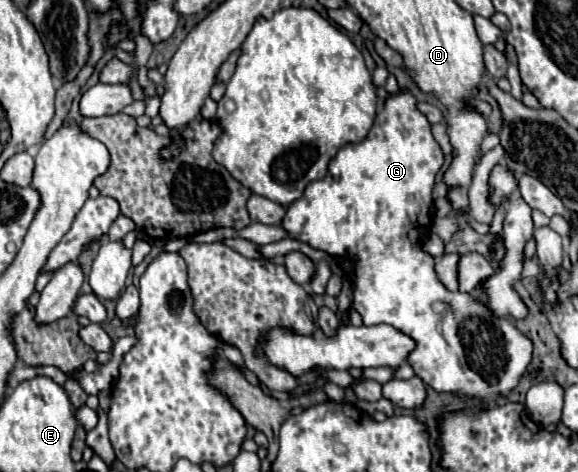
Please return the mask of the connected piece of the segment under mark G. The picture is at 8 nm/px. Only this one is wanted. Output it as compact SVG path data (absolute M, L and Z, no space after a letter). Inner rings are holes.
M401 90L397 94L389 94L387 100L385 100L385 106L381 108L381 112L377 112L377 118L375 118L375 124L371 126L369 134L365 136L365 140L361 142L355 142L355 144L347 144L343 146L337 156L331 160L329 164L329 174L323 178L323 180L315 180L311 182L307 188L305 188L305 194L303 198L295 200L287 212L285 212L285 218L283 218L283 228L285 232L289 234L289 238L293 240L301 240L305 244L309 244L311 248L315 250L323 250L327 252L329 256L333 258L345 258L351 262L351 270L347 272L347 278L353 282L353 310L357 310L363 318L363 324L365 326L377 326L377 324L389 324L393 328L397 328L399 332L407 334L413 342L415 342L415 348L413 352L407 356L407 364L411 364L411 368L415 370L415 374L427 384L431 386L435 392L449 392L453 396L459 396L459 398L477 398L481 402L483 408L489 408L489 406L495 406L495 404L501 404L507 400L507 396L517 388L521 376L525 374L527 366L531 364L531 356L533 356L533 342L515 326L515 322L511 318L501 318L501 316L495 316L489 306L479 300L477 296L473 294L465 294L465 292L451 292L447 290L437 272L435 272L435 258L425 252L421 248L423 240L427 238L429 234L429 228L431 228L431 222L433 222L433 210L431 210L431 204L433 204L433 188L435 188L435 176L437 172L441 170L445 162L445 154L441 150L441 146L437 144L437 140L433 138L431 134L431 124L429 120L423 116L423 112L417 108L417 98L409 92L409 90Z

